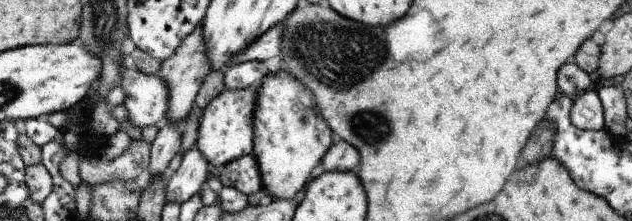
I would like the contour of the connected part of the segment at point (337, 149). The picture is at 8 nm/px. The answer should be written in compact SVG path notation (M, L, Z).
M341 139L331 145L325 157L323 157L323 161L311 171L311 175L309 175L307 181L315 179L315 177L319 177L321 173L327 173L327 171L351 172L357 165L359 165L359 153L357 153L357 149L353 145L349 145L347 141Z

